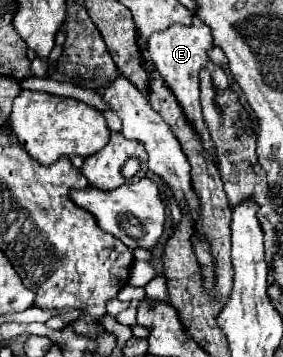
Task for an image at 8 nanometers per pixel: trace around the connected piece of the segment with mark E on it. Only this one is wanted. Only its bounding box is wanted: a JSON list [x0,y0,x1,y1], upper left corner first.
[147,16,227,156]

